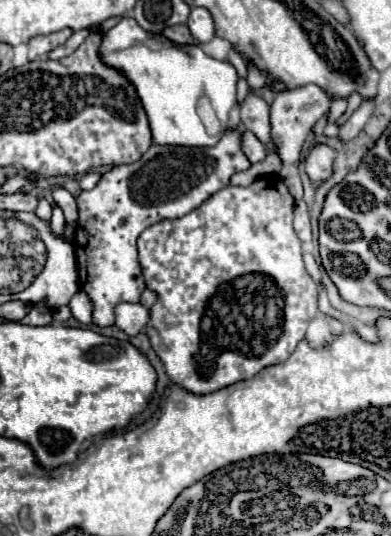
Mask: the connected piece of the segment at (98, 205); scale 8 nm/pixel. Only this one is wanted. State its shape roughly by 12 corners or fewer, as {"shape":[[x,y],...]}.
{"shape":[[239,129],[153,143],[77,197],[93,325],[145,287],[137,239],[251,167]]}

